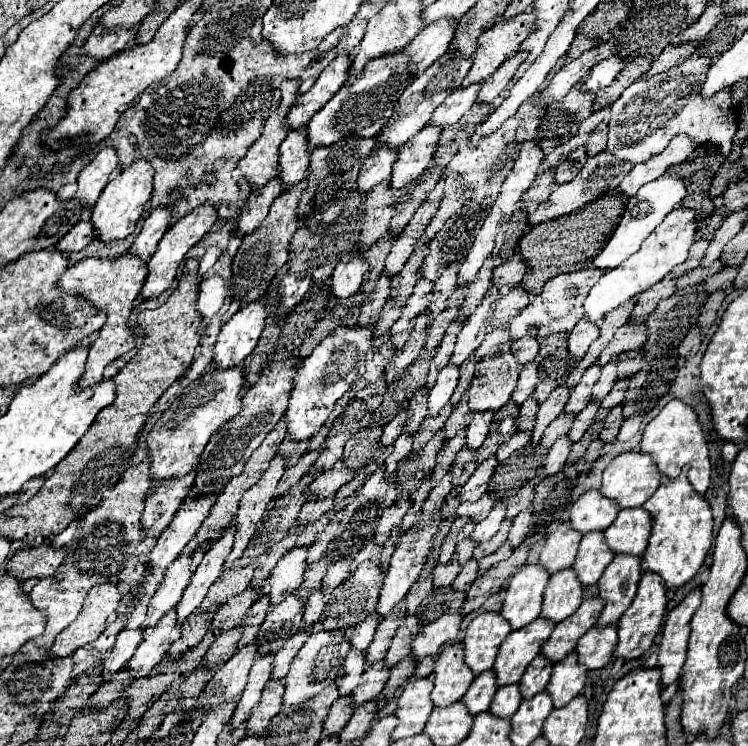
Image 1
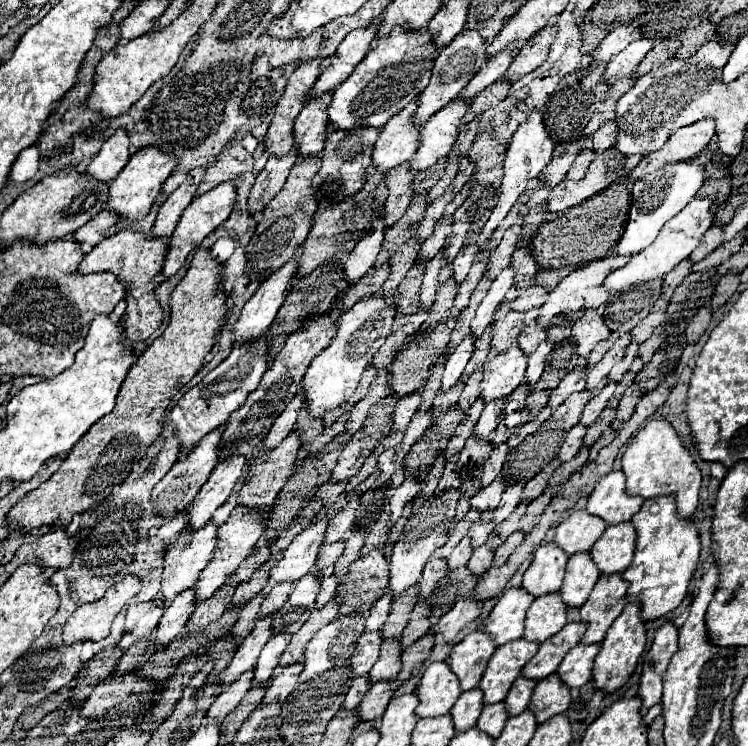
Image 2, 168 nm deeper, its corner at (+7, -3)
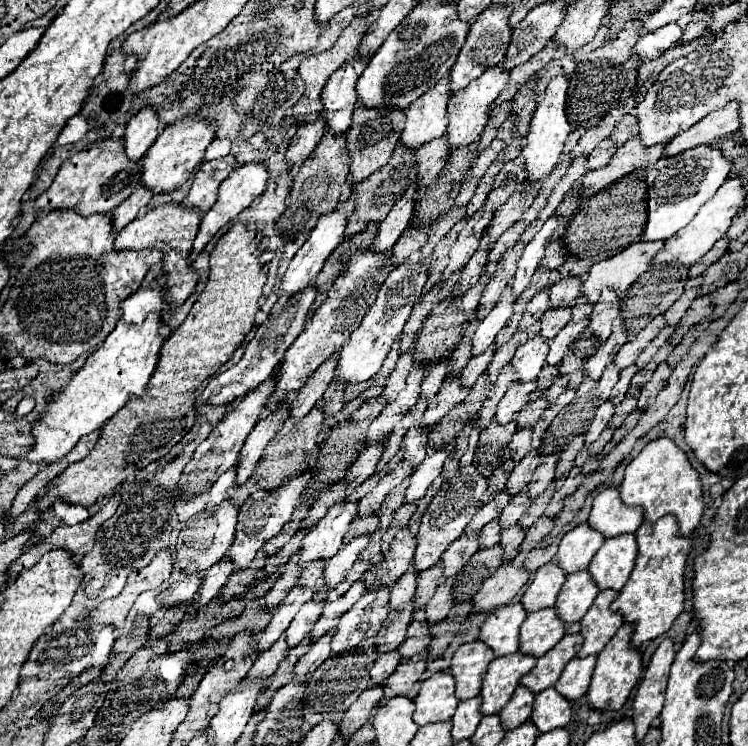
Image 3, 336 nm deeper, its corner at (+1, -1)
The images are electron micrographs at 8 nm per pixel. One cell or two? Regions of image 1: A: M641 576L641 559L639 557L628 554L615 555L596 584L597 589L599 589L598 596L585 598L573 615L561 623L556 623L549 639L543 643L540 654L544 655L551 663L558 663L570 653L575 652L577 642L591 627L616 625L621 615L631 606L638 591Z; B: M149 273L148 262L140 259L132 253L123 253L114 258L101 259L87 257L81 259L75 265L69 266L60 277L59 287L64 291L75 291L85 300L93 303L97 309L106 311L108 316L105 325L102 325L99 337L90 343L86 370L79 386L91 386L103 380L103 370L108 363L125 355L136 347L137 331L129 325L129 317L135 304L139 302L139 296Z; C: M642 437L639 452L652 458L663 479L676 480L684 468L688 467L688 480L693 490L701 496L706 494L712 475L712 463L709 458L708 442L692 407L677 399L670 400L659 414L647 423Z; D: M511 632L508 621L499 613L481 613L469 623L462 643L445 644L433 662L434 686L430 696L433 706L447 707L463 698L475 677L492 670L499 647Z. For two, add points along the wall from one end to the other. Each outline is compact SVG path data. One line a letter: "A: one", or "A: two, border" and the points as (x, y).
A: two, border (598, 595), (604, 601), (604, 605), (598, 614), (596, 625)
B: one
C: one
D: two, border (461, 643), (464, 664), (475, 676)

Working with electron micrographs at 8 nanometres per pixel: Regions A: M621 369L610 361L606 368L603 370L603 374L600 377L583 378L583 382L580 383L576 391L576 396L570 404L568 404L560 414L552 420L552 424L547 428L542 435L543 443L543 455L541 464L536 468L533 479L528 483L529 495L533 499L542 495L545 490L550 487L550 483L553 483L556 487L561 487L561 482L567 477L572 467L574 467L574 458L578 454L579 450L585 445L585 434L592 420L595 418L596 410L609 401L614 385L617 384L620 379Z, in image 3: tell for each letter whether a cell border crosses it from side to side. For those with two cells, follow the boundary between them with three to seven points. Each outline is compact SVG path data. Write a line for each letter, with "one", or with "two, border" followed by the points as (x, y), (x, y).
A: two, border (542, 457), (556, 452), (558, 454), (559, 459), (556, 464), (553, 482)

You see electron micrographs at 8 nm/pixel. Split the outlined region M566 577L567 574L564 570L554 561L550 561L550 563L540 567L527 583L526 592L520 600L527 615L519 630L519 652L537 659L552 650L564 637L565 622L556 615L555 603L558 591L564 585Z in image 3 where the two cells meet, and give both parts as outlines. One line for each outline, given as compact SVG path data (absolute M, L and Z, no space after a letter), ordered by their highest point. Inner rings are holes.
M554 561L540 567L529 580L520 600L527 614L544 608L555 607L558 591L564 585L567 574Z
M555 607L527 614L519 630L519 652L536 659L547 654L564 637L564 625Z

